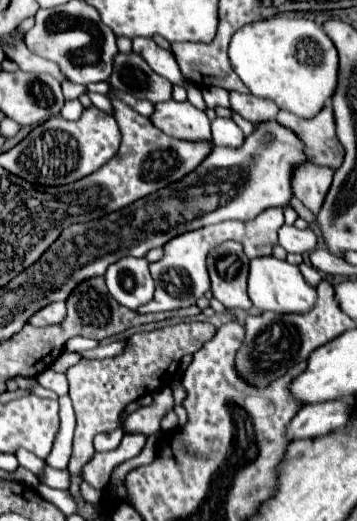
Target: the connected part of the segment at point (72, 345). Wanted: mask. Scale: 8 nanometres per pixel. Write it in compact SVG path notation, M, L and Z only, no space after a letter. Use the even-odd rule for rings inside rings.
M77 336L70 339L65 346L65 351L68 352L79 352L86 349L95 348L98 345L98 342L93 340Z

